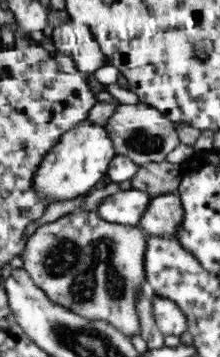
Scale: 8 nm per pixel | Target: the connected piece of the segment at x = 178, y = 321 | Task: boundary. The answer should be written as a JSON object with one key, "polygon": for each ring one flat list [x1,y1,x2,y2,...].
{"polygon":[[152,296,152,313,160,332,166,336,179,336,187,330,185,314,180,307,167,298]]}

